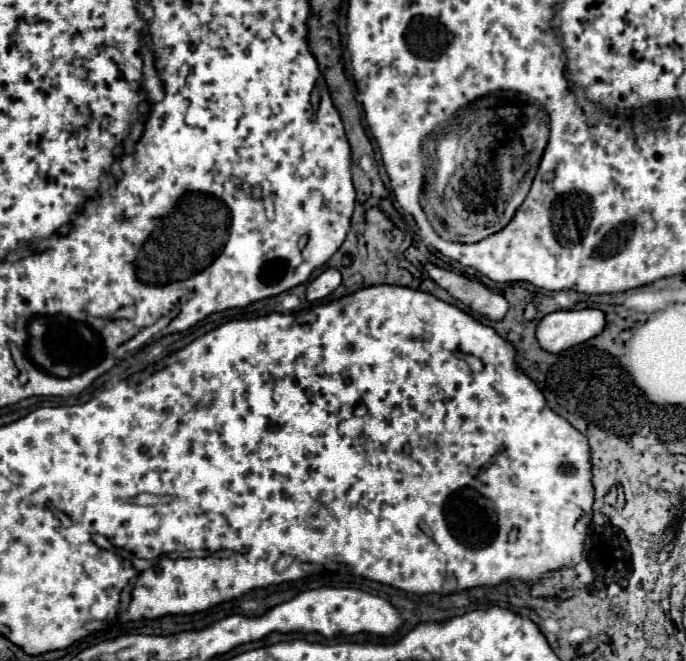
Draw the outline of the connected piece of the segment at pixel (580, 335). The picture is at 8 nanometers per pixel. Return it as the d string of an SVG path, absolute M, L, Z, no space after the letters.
M599 309L555 311L539 321L537 341L543 351L561 353L599 335L605 329L605 323L605 315Z

